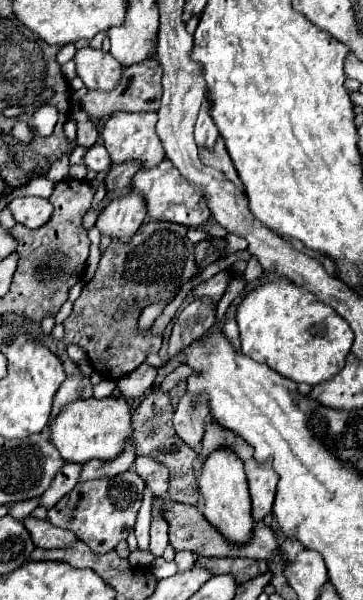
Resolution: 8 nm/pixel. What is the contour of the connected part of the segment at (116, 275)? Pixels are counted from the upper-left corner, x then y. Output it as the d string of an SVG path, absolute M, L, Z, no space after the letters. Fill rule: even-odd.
M163 221L143 223L133 241L111 241L111 245L101 253L101 263L93 281L83 287L81 297L75 301L73 313L63 323L63 343L75 343L85 349L93 369L103 379L117 381L123 375L129 375L145 361L149 353L157 353L163 343L163 333L153 335L151 329L139 331L139 313L151 303L173 301L179 287L197 273L199 267L195 263L195 245L187 239L187 227ZM117 311L125 313L119 321L115 319Z

